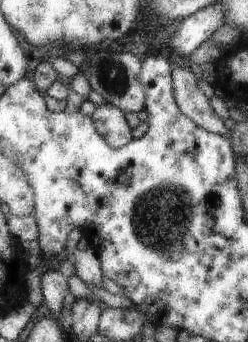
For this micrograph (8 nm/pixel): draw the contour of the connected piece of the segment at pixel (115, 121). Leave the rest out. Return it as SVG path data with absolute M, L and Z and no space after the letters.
M103 103L96 106L93 114L90 116L96 123L100 135L105 138L105 142L113 149L121 148L126 145L133 136L132 129L125 117L122 109L111 103Z

